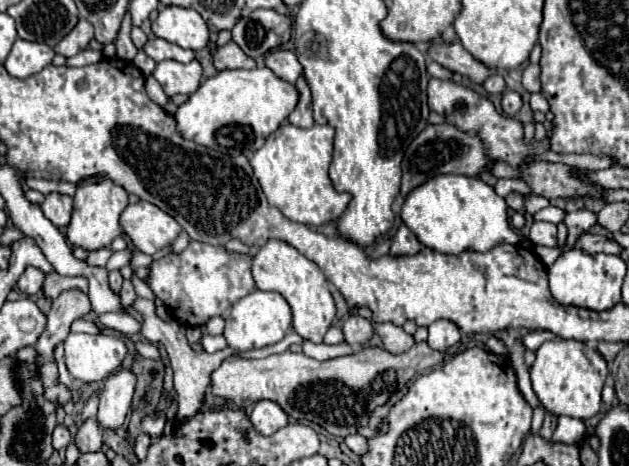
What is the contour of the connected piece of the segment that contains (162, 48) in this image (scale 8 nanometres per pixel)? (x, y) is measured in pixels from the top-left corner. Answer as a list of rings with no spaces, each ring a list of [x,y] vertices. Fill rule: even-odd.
[[[151,38],[145,46],[143,46],[143,52],[153,58],[155,62],[161,62],[161,60],[167,60],[167,58],[173,58],[173,60],[179,60],[179,62],[189,62],[195,58],[195,52],[193,50],[185,50],[177,44],[171,44],[163,38]]]

